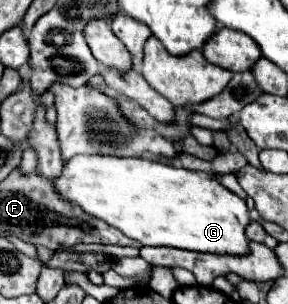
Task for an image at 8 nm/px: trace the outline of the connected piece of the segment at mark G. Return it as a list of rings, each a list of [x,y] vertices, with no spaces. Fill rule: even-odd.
[[[75,155],[71,157],[59,179],[55,179],[55,189],[63,195],[63,199],[77,203],[85,213],[103,219],[105,223],[109,223],[111,227],[117,227],[121,233],[125,233],[127,237],[139,241],[141,245],[151,245],[151,247],[175,247],[175,249],[187,249],[187,251],[197,251],[197,253],[217,253],[217,255],[247,255],[249,253],[249,237],[245,235],[245,227],[251,223],[249,217],[249,209],[245,205],[245,199],[237,197],[235,193],[231,193],[227,187],[223,187],[215,175],[211,173],[203,173],[203,171],[189,171],[183,167],[171,167],[167,163],[159,163],[159,161],[151,161],[151,159],[143,159],[143,157],[107,157],[107,155]]]

